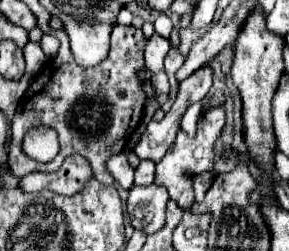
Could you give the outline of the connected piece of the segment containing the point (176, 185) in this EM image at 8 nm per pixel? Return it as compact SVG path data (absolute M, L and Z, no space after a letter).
M214 108L214 110L208 110L200 116L200 122L198 122L198 132L196 132L196 138L190 140L184 132L180 132L174 140L174 144L170 146L170 150L166 152L164 160L158 162L156 166L156 184L162 184L168 188L170 192L170 198L178 202L178 206L182 208L190 208L194 204L194 192L192 192L192 180L186 178L186 172L192 172L192 174L202 174L202 172L208 172L212 170L212 146L218 138L218 134L222 132L222 126L224 126L224 110L220 108Z

